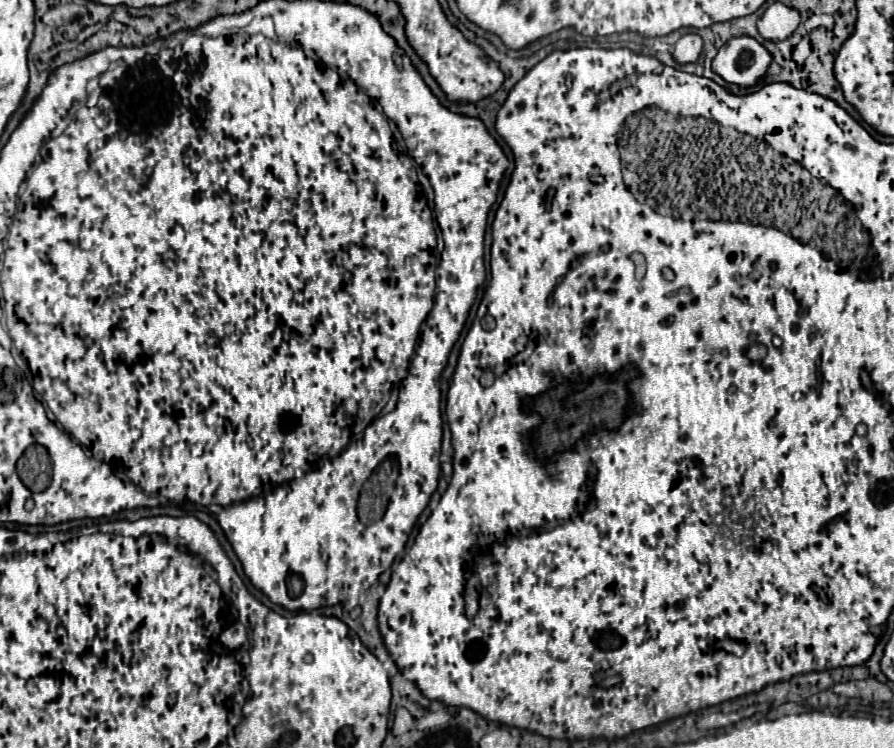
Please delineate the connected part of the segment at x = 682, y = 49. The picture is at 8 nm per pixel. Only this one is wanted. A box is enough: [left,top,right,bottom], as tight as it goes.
[672,34,702,64]

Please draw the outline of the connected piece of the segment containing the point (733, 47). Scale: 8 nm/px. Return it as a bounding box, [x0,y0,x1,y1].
[712,36,772,88]

